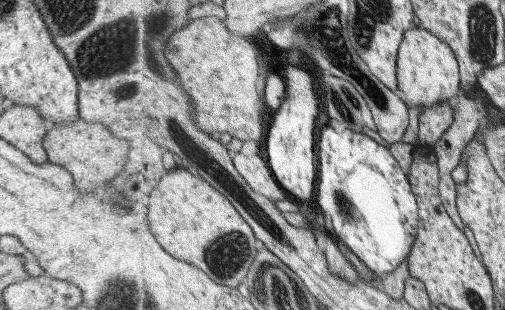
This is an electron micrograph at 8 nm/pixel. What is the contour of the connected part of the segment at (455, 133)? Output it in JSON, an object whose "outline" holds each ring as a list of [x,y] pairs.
{"outline":[[[473,92],[473,96],[469,96],[468,94],[461,95],[456,100],[457,106],[455,106],[455,120],[453,121],[453,125],[445,131],[445,135],[439,139],[437,146],[432,148],[436,153],[438,168],[440,169],[440,196],[443,198],[446,209],[449,209],[451,217],[457,221],[457,225],[461,225],[461,229],[465,227],[465,223],[459,217],[458,190],[455,181],[453,181],[453,171],[455,171],[455,167],[459,163],[462,163],[463,153],[467,150],[468,144],[478,135],[479,126],[481,126],[481,123],[487,117],[487,107],[483,104],[485,101],[486,99],[484,97],[478,97],[476,92]]]}

